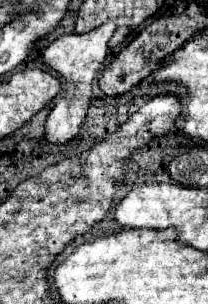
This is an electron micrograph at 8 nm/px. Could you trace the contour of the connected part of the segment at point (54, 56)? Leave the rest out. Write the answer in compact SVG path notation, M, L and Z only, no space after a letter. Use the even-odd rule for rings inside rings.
M109 20L105 24L101 24L99 28L87 32L87 34L67 34L57 38L55 42L51 42L45 52L43 52L43 60L45 64L49 64L61 78L63 78L63 100L57 100L57 104L53 106L53 110L47 116L47 124L45 124L45 134L43 138L51 144L65 144L73 138L79 136L81 126L85 124L85 116L87 116L87 108L91 104L91 88L93 82L99 78L99 72L105 64L107 58L107 42L111 40L115 32L115 22Z

